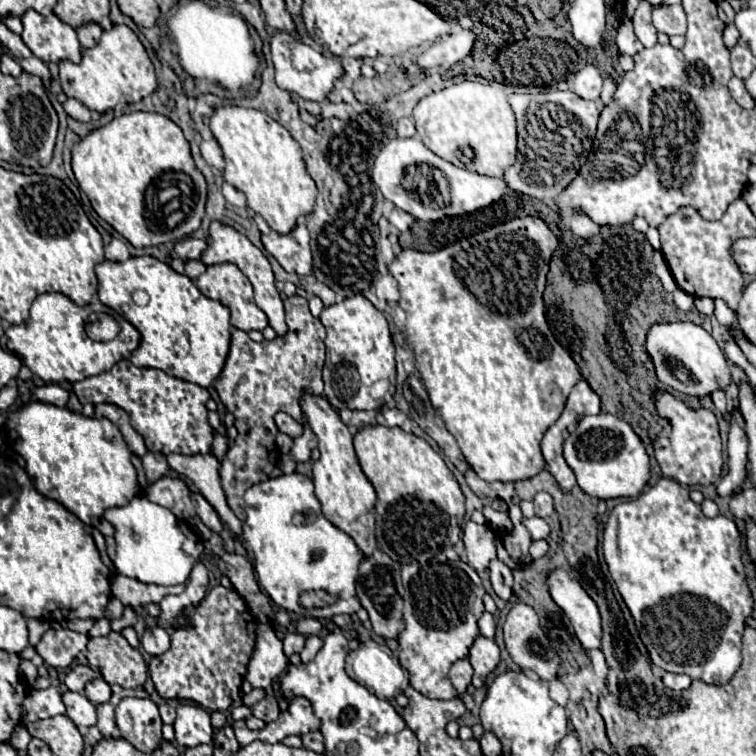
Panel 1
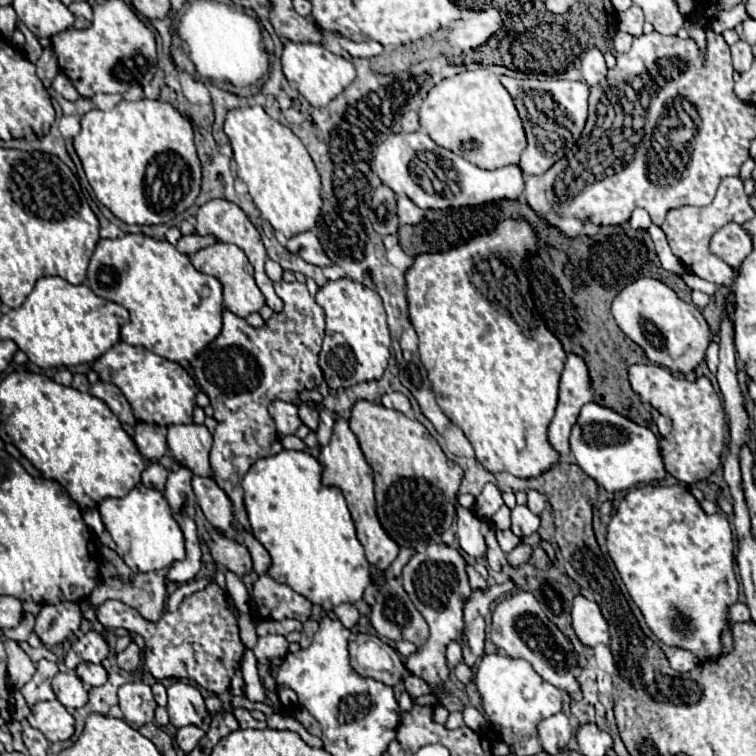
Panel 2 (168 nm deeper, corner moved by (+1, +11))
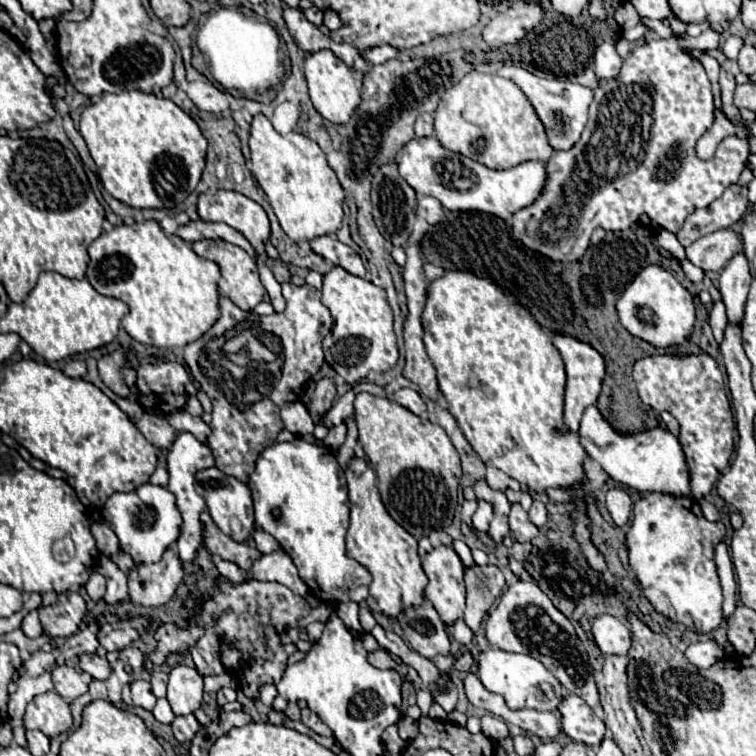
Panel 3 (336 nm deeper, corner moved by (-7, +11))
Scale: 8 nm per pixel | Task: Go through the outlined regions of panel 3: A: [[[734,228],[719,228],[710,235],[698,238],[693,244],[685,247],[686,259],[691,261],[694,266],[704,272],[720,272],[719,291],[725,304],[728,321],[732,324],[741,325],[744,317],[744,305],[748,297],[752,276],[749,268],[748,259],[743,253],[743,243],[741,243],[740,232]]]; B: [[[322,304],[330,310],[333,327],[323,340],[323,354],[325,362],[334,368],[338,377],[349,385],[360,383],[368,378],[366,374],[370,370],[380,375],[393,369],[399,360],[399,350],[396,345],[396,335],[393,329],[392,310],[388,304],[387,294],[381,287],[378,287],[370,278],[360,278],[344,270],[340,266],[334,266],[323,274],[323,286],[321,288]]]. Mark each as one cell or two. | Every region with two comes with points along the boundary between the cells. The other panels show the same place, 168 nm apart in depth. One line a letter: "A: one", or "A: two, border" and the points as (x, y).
A: two, border (742, 251), (738, 251), (720, 271)
B: one

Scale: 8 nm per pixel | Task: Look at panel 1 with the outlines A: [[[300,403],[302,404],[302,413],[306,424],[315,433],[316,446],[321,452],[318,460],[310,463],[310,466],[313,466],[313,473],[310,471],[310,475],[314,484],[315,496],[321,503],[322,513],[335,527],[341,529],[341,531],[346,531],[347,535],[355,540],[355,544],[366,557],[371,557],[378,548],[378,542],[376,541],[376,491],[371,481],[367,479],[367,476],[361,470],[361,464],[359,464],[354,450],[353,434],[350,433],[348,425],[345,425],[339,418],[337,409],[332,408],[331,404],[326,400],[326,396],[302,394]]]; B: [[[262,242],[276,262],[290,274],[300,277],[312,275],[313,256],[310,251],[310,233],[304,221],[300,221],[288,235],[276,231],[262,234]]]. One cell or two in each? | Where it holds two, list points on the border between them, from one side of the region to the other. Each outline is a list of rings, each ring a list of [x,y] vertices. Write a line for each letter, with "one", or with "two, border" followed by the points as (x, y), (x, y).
A: one
B: one

